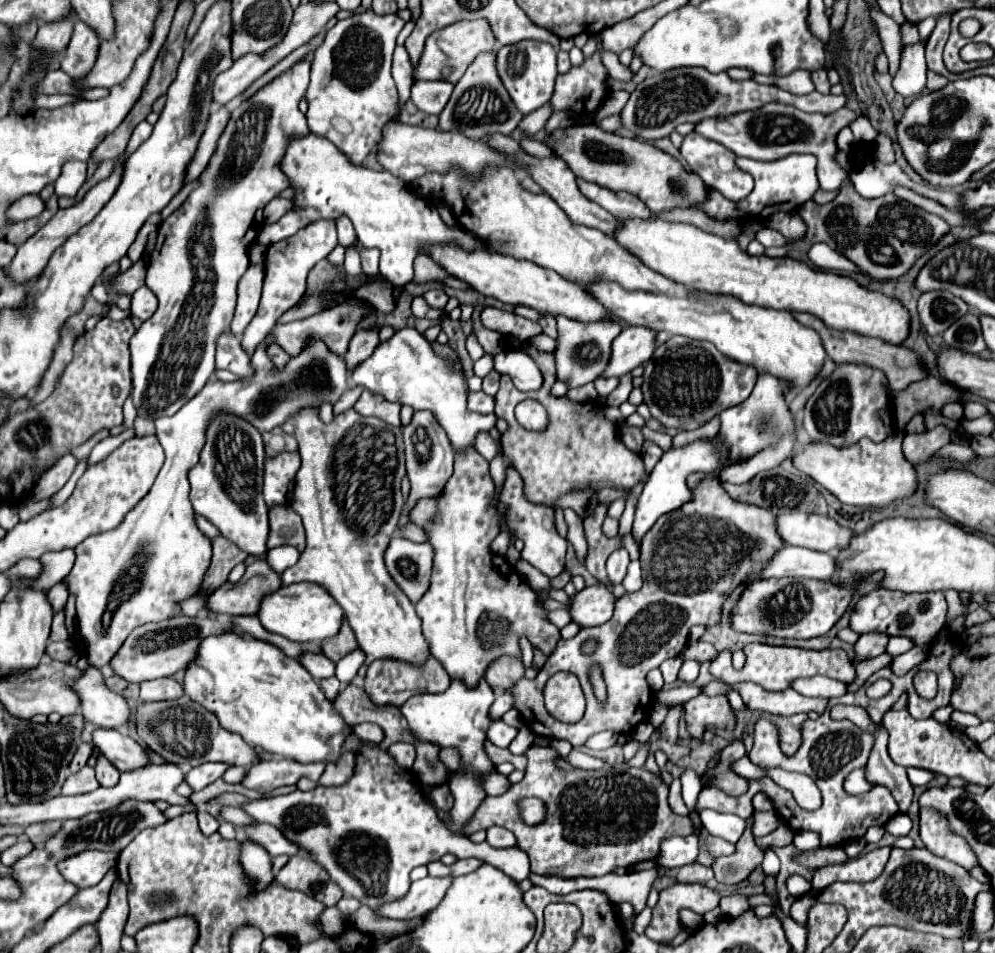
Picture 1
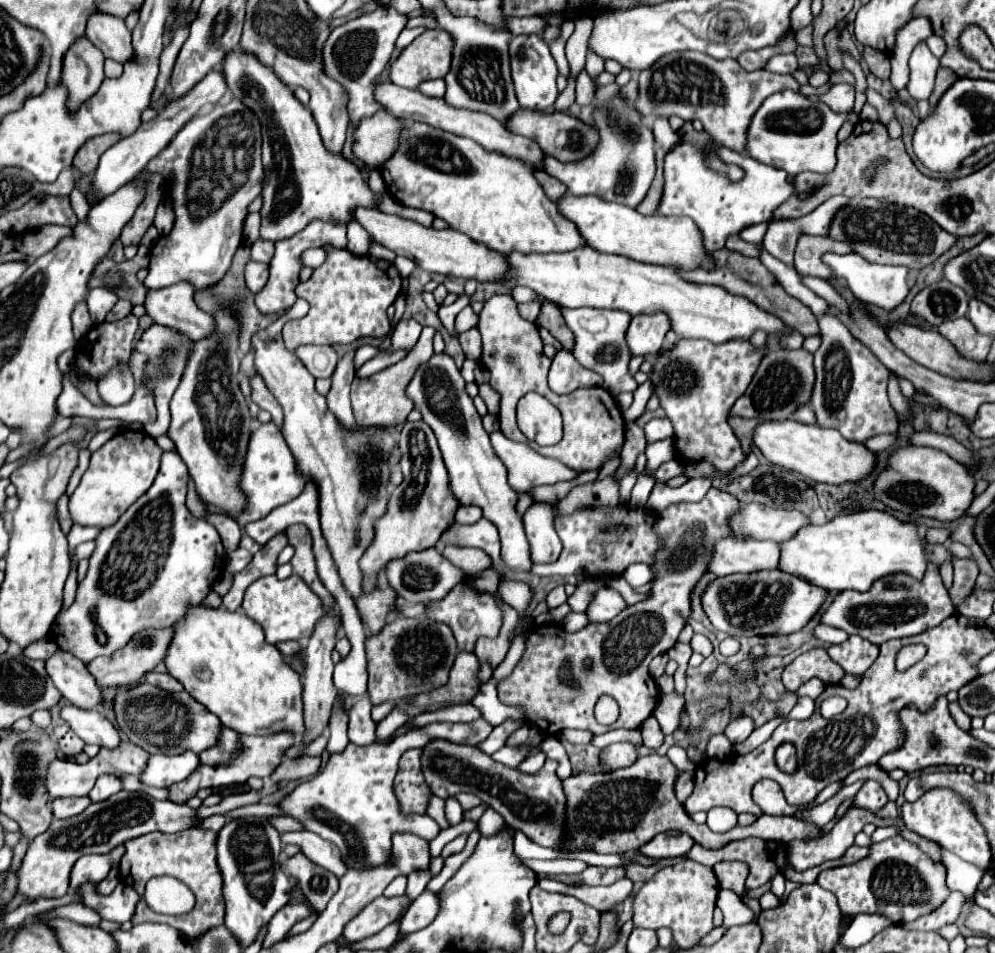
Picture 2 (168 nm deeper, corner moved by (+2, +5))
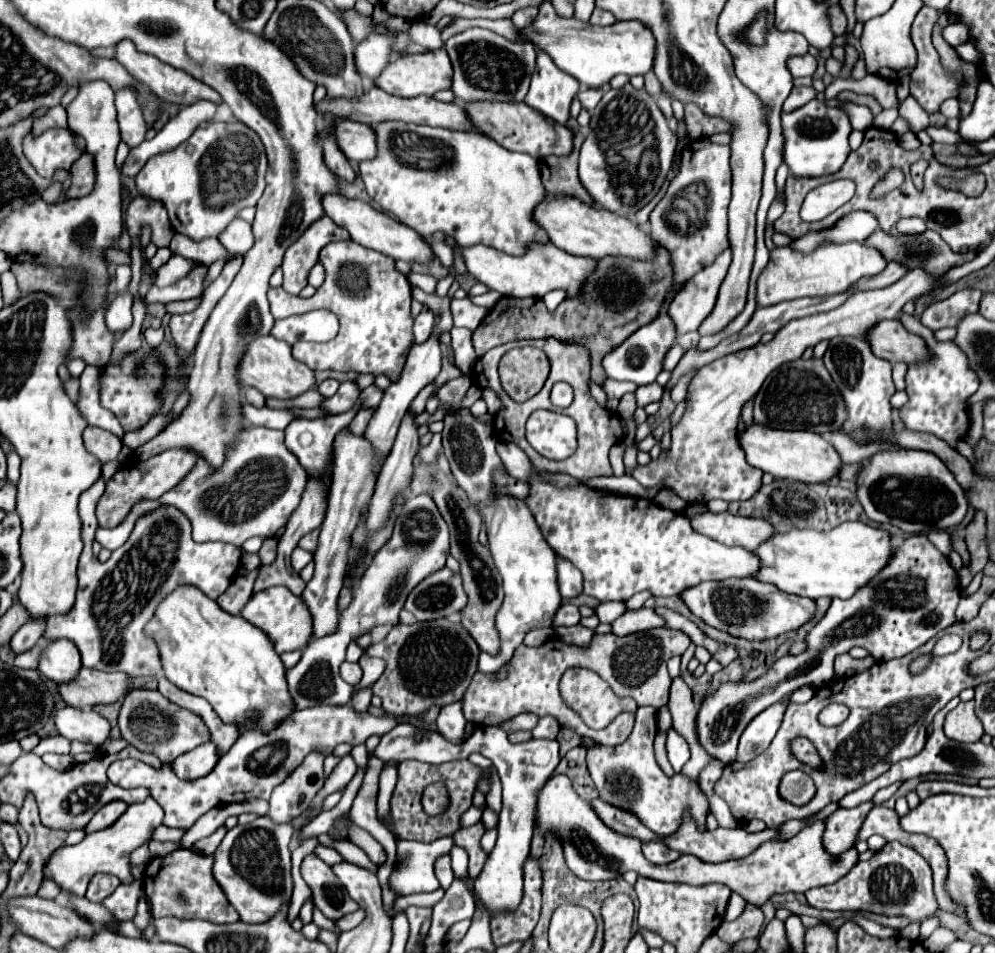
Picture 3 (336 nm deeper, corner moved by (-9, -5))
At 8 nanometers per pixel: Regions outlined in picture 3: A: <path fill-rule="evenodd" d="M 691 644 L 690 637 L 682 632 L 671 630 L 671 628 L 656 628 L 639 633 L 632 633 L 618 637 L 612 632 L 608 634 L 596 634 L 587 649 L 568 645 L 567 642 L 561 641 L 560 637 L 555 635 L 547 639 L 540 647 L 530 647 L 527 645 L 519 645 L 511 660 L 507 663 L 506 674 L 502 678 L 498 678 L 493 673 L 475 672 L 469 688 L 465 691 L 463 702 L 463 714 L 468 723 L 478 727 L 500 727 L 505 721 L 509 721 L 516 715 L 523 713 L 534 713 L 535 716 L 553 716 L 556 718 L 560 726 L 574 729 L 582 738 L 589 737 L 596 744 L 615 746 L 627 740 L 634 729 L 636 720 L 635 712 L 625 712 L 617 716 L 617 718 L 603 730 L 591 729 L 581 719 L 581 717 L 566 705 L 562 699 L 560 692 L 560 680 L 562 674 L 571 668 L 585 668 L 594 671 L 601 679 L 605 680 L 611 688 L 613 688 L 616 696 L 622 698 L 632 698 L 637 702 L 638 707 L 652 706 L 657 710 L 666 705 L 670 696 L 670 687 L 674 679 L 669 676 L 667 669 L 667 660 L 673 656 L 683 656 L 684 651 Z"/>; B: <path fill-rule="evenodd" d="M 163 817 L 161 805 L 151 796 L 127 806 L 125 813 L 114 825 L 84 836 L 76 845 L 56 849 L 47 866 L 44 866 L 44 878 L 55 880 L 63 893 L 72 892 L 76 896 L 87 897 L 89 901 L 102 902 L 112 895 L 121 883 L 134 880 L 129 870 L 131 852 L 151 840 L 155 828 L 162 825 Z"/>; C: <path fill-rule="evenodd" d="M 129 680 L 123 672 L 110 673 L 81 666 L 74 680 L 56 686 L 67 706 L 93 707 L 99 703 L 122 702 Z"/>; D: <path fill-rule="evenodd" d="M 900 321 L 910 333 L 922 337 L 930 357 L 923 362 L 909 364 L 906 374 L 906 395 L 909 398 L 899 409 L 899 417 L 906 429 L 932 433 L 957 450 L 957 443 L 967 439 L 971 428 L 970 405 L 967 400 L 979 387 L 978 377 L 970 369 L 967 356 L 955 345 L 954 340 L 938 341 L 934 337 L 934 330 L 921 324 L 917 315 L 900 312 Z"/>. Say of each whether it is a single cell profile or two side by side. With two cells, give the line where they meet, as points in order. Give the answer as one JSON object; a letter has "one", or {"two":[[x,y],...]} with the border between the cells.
{"A":"one","B":{"two":[[121,882],[114,874],[98,872],[87,883],[85,895]]},"C":"one","D":"one"}

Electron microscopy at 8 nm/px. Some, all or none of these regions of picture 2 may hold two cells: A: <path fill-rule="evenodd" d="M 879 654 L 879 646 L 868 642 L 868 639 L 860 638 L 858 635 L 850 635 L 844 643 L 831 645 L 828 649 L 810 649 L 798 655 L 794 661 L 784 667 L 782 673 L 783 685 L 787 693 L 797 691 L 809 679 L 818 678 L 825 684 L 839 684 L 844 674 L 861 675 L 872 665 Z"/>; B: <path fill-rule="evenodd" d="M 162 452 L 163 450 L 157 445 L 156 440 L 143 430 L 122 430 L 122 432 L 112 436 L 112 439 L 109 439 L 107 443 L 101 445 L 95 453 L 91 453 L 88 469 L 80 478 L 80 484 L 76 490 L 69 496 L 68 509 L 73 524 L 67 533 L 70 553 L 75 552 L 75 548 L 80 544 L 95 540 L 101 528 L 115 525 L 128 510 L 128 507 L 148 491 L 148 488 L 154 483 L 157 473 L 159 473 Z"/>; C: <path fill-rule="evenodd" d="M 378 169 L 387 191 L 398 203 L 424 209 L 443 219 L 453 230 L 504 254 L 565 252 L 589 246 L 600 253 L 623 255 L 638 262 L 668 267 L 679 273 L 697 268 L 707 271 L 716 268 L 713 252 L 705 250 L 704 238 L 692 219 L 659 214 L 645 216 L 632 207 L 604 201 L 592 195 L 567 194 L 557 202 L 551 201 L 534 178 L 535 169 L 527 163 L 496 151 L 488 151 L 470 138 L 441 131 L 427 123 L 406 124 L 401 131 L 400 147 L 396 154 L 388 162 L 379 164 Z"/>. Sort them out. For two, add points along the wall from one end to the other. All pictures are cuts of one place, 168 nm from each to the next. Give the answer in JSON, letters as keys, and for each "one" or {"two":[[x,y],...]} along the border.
{"A":{"two":[[827,649],[827,654],[845,672]]},"B":{"two":[[73,526],[82,524],[84,526],[98,526],[100,528]]},"C":{"two":[[558,201],[557,208],[559,212],[573,222],[587,245]]}}

